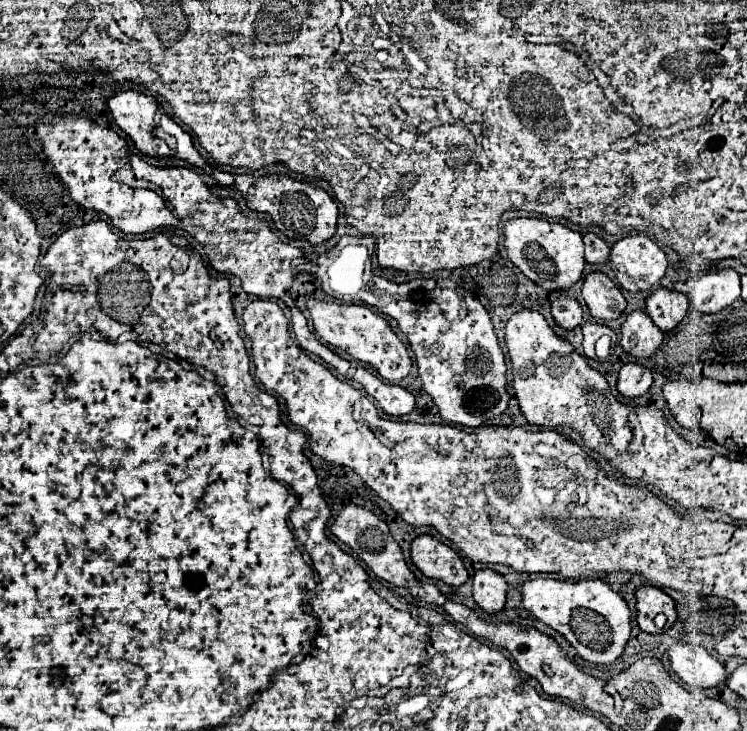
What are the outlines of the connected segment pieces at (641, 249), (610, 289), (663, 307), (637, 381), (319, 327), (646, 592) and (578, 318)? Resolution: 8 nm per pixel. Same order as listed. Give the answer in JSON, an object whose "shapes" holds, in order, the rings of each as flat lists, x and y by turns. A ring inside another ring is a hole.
{"shapes":[[[644,234,624,236,612,246,610,264,618,284,630,292,648,292,666,274,666,254]],[[590,272,584,278,582,298,590,310,590,314,598,322,614,320,620,316,622,308,626,308,626,300,620,288,612,282,604,272]],[[658,288,646,298,646,310,662,332,670,332,676,324,680,324,686,308,688,296,676,290]],[[626,362,618,372,618,392,622,396,642,396,652,386,652,370,640,362]],[[306,294,304,298,306,298,306,306,310,310,312,322,314,322,314,330,322,340,326,340,328,344,332,344,336,348,346,350,356,360,368,362,370,366,374,366,380,372,382,378,386,378,392,384,400,382,402,378,406,378,410,374,412,360,408,356,408,350,380,314,376,314,368,306,360,306,360,304,330,304,330,302,322,302,322,300,314,298,312,294]],[[640,586,638,590,636,590,636,600,638,600,638,616,636,616,636,620,638,620,638,626,644,630,644,632,650,632,650,634,658,634,658,632,664,632,664,630,668,630,670,626,672,626,672,622,676,620,676,608,674,608,674,600,664,592,664,590,660,590,660,588,656,588,656,586],[656,614,666,614,666,626,664,626,664,630,660,630,660,628,656,628,656,624,654,624,654,616]],[[560,296,552,302,552,318,562,328,576,328,582,322,582,306,572,296]]]}

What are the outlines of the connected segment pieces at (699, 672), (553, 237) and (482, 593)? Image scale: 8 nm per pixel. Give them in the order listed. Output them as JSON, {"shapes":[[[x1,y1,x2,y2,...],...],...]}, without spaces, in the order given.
{"shapes":[[[672,642,666,650,672,670,694,688,714,688,726,682,724,666,700,644]],[[512,218,504,224,504,248,508,258,544,290,558,290,572,286,584,268,584,244,582,236,560,222,548,222,544,218]],[[484,568,484,570,478,570,472,580,474,580,472,594,474,594,476,604,482,610,494,614,494,612,504,608,508,584,506,584,502,574,498,574,498,572,490,570,490,568]]]}

